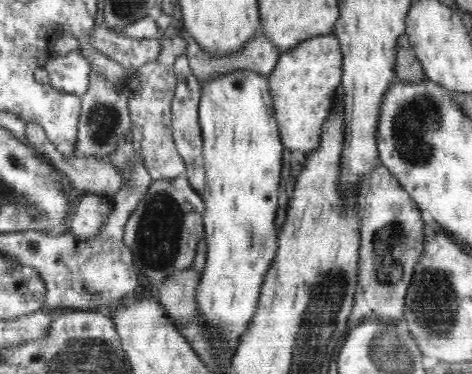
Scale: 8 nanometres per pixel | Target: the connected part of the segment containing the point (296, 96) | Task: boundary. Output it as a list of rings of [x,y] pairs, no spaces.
[[[334,34],[309,38],[281,53],[267,81],[284,147],[305,154],[319,147],[322,125],[341,84],[342,67],[342,51]]]

